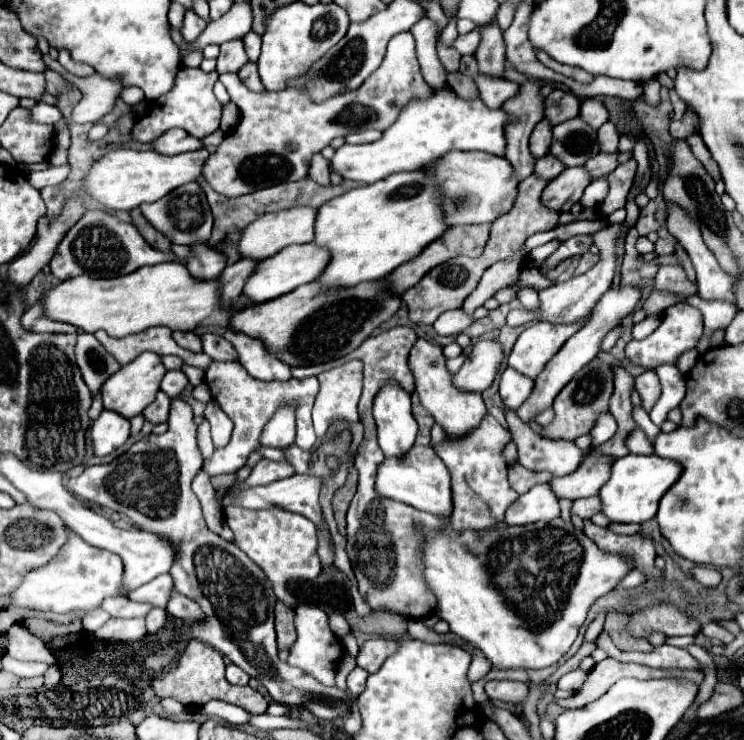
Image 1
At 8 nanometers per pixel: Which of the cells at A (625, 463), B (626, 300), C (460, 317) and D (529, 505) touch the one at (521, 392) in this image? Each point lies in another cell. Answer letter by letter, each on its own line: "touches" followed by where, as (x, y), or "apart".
A: apart
B: touches (528, 395)
C: apart
D: apart

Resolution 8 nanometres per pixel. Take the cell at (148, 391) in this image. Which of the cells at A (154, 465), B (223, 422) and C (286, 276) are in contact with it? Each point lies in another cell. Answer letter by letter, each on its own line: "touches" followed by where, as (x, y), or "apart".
A: apart
B: apart
C: apart

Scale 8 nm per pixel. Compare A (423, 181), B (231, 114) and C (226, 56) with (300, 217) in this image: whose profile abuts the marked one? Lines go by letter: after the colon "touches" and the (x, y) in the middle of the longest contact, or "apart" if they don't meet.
A: touches (313, 225)
B: apart
C: apart

